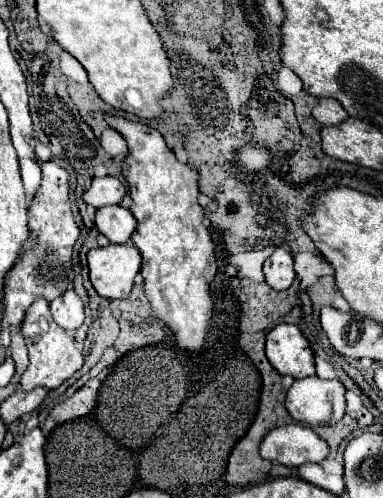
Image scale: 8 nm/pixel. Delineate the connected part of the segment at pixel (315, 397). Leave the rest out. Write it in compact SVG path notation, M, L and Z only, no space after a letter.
M320 377L296 379L294 385L286 391L284 407L288 413L310 427L314 425L332 425L336 421L336 399L340 387L340 417L344 417L344 385L338 379L324 381Z

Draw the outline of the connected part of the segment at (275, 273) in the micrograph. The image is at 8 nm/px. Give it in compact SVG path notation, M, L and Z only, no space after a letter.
M276 247L264 265L264 277L272 289L276 291L288 289L296 277L292 255L286 249Z

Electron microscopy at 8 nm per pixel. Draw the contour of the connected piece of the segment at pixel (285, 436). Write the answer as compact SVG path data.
M292 423L272 429L260 445L260 455L268 461L296 467L302 463L320 463L328 455L328 445L310 427Z

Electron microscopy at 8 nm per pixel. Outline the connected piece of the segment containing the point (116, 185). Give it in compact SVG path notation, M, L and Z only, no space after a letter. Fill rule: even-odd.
M102 177L102 179L94 179L90 189L84 193L84 201L88 205L94 207L104 207L104 205L116 205L122 201L122 197L126 195L126 187L124 183L120 183L120 179L116 177Z

